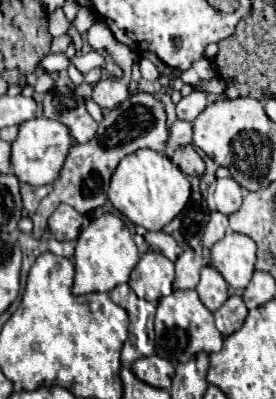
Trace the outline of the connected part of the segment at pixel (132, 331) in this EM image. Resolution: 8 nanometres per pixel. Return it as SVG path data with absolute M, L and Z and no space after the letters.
M117 285L109 295L119 307L127 311L129 317L129 334L121 349L121 365L131 367L139 357L154 354L156 305L140 299L129 285Z

